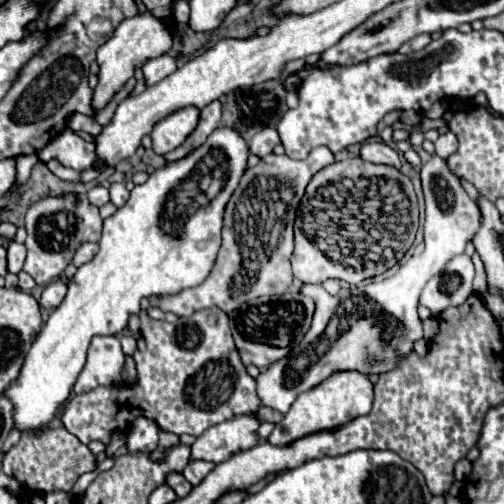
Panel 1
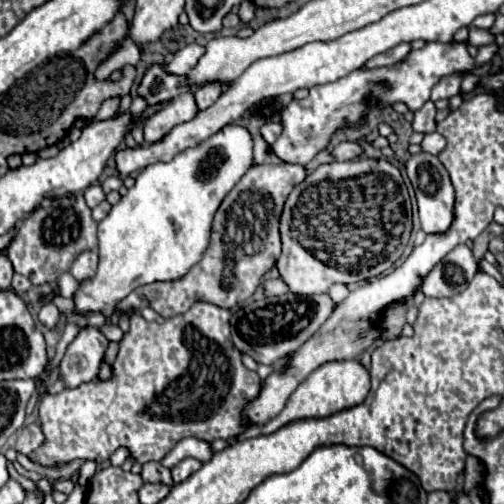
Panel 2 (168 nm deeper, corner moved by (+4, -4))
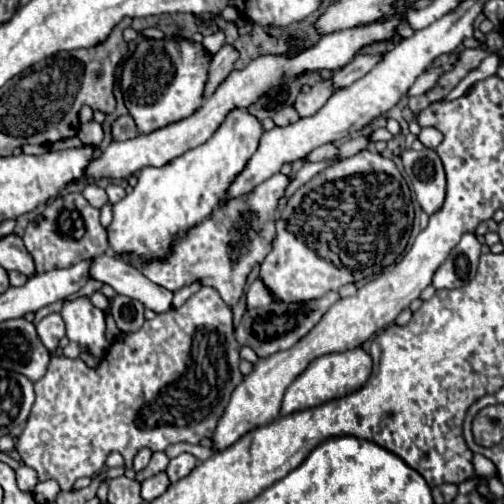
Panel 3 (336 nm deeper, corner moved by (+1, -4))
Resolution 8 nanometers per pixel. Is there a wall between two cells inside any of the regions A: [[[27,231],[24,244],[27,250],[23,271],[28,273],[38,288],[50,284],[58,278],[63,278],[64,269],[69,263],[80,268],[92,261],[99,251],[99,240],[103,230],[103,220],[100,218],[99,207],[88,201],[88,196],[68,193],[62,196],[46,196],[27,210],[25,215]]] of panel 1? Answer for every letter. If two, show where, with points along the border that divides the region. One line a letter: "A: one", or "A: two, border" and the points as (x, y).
A: two, border (98, 242), (84, 242), (74, 252), (71, 262)

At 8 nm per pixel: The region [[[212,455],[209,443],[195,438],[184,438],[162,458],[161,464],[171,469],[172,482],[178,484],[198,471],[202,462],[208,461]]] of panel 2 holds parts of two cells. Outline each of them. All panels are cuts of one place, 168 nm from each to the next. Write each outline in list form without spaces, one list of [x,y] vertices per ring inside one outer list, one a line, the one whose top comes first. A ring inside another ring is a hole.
[[[184,438],[176,443],[170,452],[161,460],[161,464],[167,469],[172,469],[183,459],[193,457],[201,462],[208,461],[213,455],[210,444],[200,439]]]
[[[193,457],[183,459],[171,469],[171,476],[173,484],[182,483],[189,475],[192,475],[195,471],[198,471],[202,467],[202,462]]]

